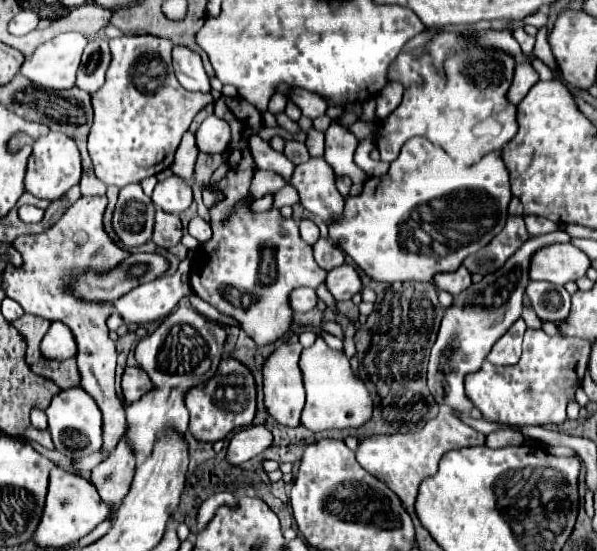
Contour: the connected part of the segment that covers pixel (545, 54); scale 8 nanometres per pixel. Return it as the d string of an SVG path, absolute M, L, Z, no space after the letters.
M541 28L539 34L537 34L535 54L537 54L537 58L541 58L543 62L547 62L551 68L557 68L557 66L555 66L555 60L553 60L553 54L551 54L551 46L549 46L549 42L547 42L547 28Z

